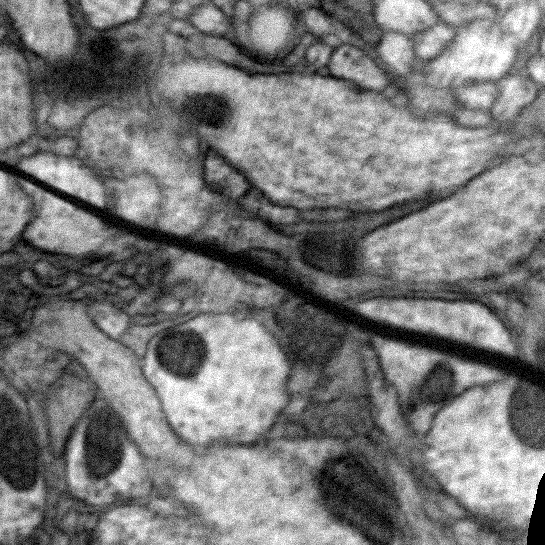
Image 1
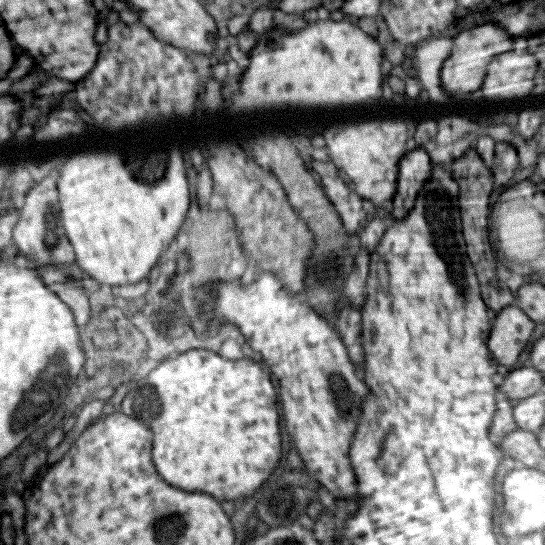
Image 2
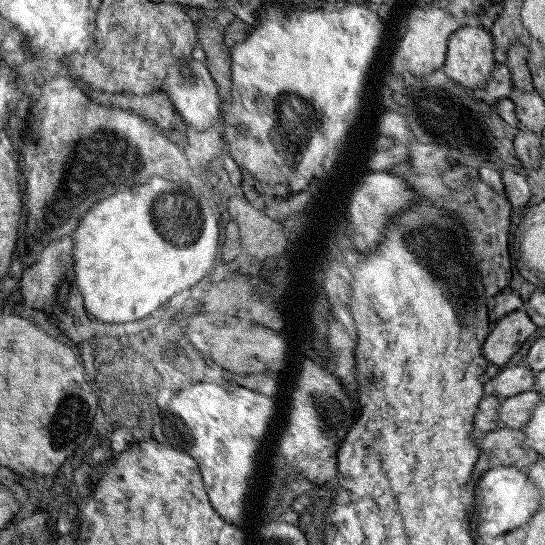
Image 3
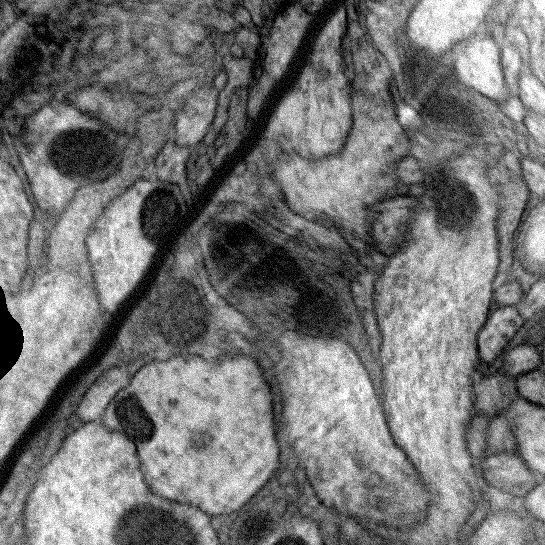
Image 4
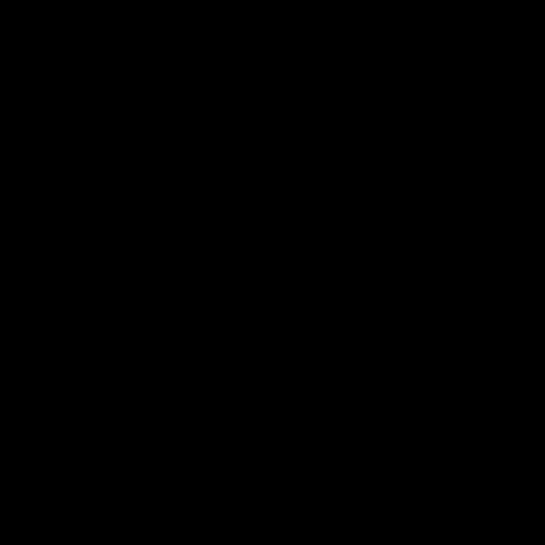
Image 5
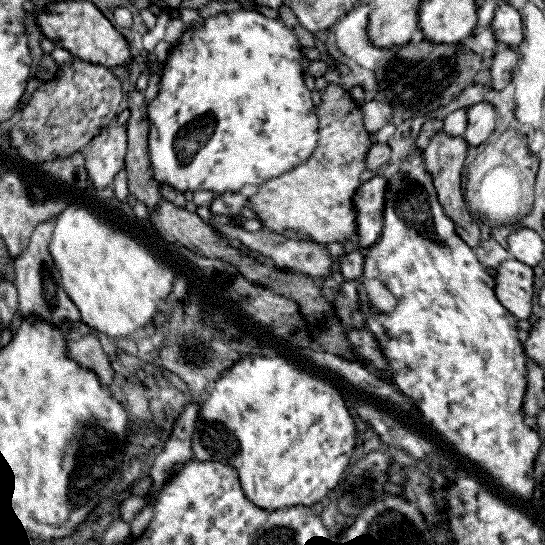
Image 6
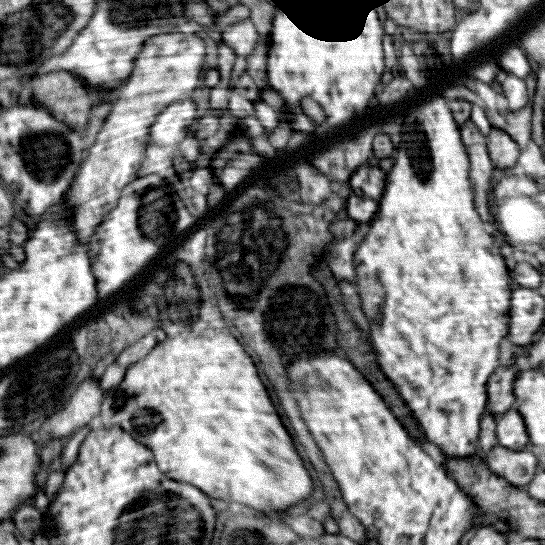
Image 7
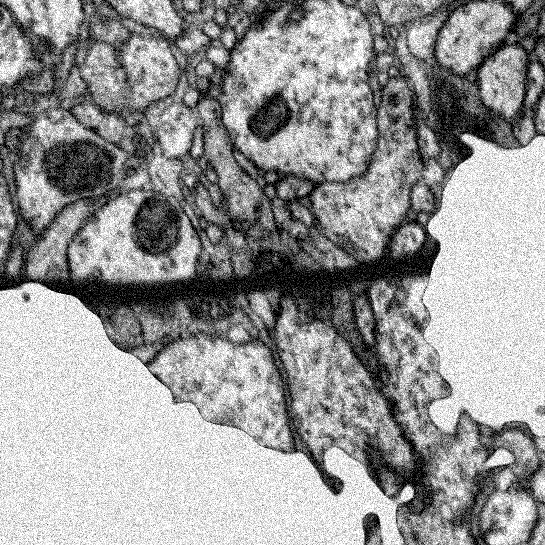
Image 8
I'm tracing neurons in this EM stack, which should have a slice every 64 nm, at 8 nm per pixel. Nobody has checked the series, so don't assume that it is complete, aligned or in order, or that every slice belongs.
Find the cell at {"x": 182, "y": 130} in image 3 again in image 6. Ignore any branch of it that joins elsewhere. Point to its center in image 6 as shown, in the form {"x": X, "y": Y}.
{"x": 68, "y": 174}

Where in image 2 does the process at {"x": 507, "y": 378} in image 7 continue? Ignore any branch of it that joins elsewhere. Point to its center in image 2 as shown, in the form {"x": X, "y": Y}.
{"x": 525, "y": 382}

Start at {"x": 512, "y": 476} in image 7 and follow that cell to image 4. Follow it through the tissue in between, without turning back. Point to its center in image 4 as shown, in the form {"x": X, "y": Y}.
{"x": 508, "y": 472}

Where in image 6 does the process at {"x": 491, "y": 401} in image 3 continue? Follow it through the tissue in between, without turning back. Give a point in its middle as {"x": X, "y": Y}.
{"x": 536, "y": 400}

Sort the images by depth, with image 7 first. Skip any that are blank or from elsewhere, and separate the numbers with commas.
7, 1, 4, 8, 6, 2, 3

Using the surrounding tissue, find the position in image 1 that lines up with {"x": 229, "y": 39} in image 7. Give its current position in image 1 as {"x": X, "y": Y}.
{"x": 48, "y": 279}

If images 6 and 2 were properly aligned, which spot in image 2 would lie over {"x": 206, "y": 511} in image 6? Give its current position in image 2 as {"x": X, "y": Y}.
{"x": 108, "y": 465}

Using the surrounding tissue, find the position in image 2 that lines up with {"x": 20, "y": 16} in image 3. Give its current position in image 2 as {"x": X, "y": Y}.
{"x": 27, "y": 41}

